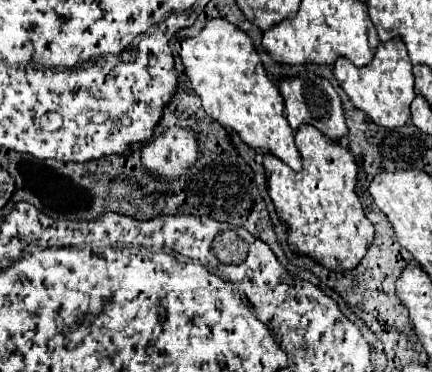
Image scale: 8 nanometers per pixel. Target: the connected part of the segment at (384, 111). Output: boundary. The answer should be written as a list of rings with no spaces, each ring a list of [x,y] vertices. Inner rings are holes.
[[[400,38],[380,44],[374,54],[374,60],[364,68],[356,68],[346,58],[340,58],[334,66],[334,76],[342,86],[342,90],[348,94],[350,102],[358,110],[362,110],[374,124],[380,124],[382,128],[400,128],[408,124],[410,104],[416,94],[414,94],[412,64]]]

